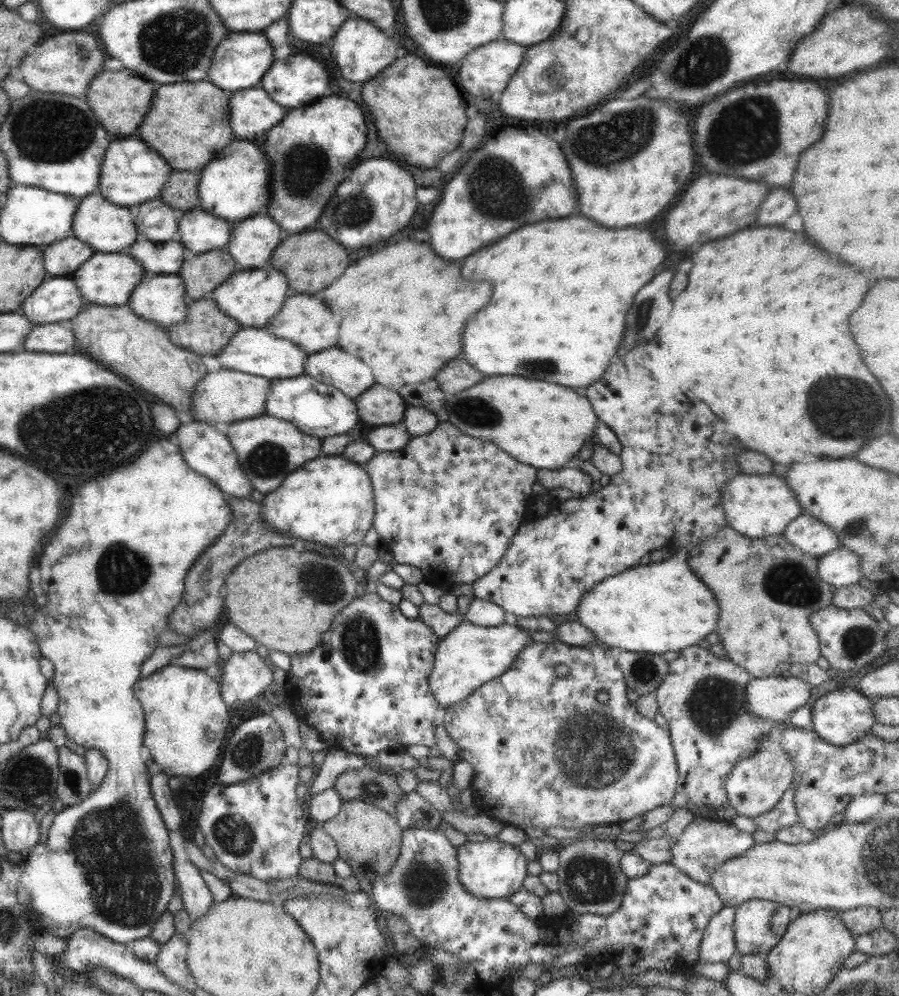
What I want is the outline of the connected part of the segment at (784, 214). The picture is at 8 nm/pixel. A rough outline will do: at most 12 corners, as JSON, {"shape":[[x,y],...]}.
{"shape":[[771,188],[757,224],[783,224],[795,212],[789,190]]}

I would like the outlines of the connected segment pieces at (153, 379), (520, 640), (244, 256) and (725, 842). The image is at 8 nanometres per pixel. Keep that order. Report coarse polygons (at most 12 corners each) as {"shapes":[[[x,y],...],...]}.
{"shapes":[[[83,302],[74,346],[183,420],[205,376],[125,305]],[[461,621],[435,649],[441,708],[467,699],[531,642],[503,622]],[[266,214],[232,222],[224,250],[261,268],[286,234]],[[695,817],[669,844],[668,863],[699,884],[753,837]]]}

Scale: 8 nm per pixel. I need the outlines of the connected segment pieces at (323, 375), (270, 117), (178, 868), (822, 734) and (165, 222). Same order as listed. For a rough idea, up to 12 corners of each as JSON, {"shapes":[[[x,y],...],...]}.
{"shapes":[[[339,348],[307,355],[304,374],[357,398],[371,370]],[[260,86],[229,94],[237,139],[257,141],[286,111]],[[172,860],[182,908],[191,922],[212,903],[198,868]],[[856,688],[825,692],[811,728],[834,746],[857,743],[875,724]],[[160,198],[132,210],[138,236],[177,238],[178,211]]]}

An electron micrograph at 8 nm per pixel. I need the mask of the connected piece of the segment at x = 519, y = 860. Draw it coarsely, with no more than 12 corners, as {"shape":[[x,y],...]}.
{"shape":[[495,839],[456,848],[458,881],[477,898],[522,889],[527,861]]}

